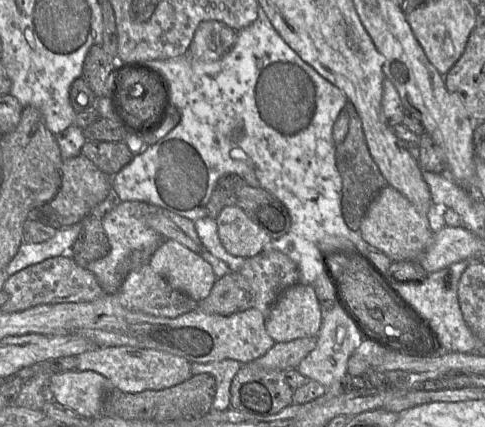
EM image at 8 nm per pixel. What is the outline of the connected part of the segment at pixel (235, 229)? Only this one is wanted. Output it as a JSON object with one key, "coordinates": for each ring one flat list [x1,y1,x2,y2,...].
{"coordinates":[[237,206,224,207,216,218,220,242,225,250,241,257,251,257,272,241,245,212]]}

